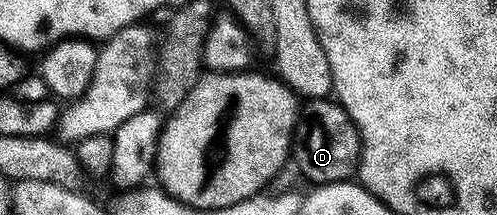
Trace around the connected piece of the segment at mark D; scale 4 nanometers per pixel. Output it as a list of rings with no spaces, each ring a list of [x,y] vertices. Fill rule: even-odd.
[[[323,97],[304,103],[303,109],[300,111],[297,119],[297,127],[293,129],[291,162],[292,165],[297,165],[298,172],[313,186],[326,186],[327,184],[335,184],[336,182],[347,182],[360,171],[361,134],[351,120],[351,116],[340,102]]]

